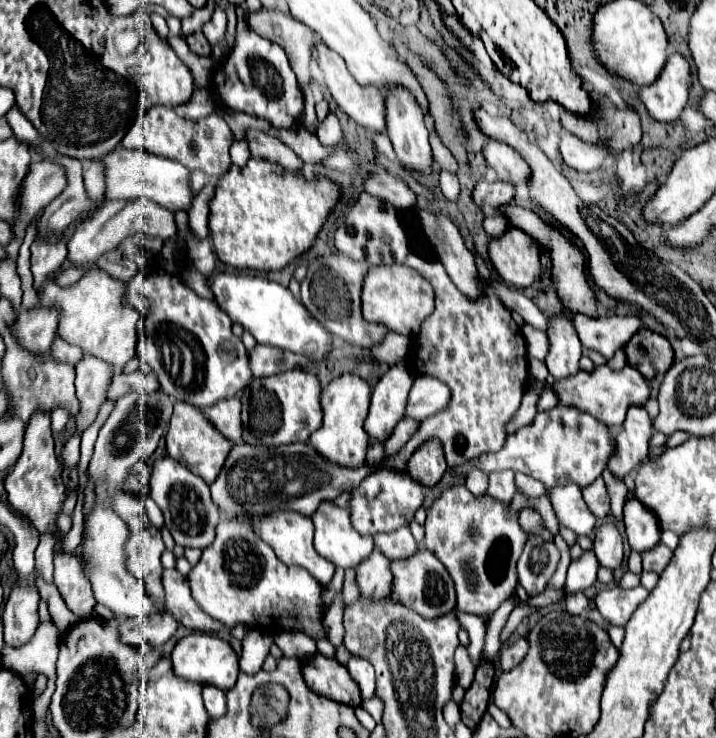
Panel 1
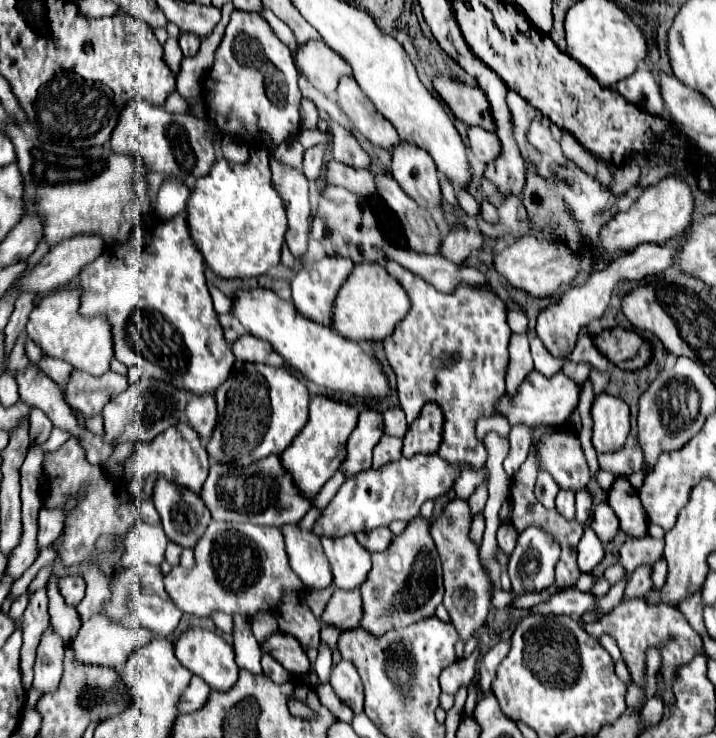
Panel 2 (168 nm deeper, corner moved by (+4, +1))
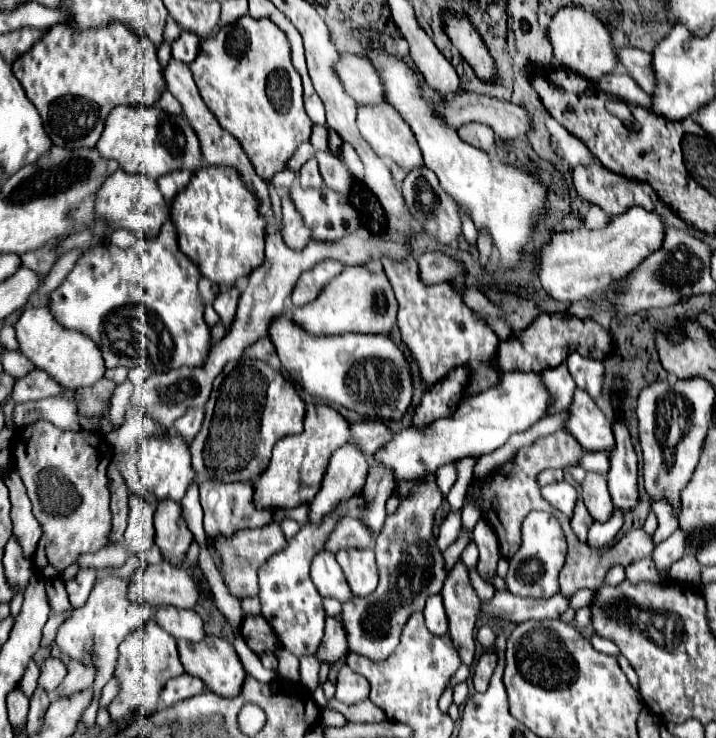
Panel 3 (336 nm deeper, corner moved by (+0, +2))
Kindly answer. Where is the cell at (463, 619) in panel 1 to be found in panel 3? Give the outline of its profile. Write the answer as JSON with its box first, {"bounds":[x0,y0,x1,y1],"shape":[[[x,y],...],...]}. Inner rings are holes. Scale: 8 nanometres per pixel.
{"bounds":[423,595,447,635],"shape":[[[431,595],[431,599],[425,603],[423,617],[425,617],[425,625],[429,627],[429,631],[433,631],[433,635],[447,633],[447,615],[441,595]]]}

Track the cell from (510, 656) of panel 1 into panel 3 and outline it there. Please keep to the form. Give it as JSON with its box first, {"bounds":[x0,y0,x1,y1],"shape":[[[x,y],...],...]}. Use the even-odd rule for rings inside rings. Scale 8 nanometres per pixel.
{"bounds":[473,651,497,693],"shape":[[[485,651],[479,657],[477,667],[475,667],[475,673],[473,673],[473,685],[475,685],[475,691],[477,693],[485,693],[487,691],[487,685],[489,685],[489,679],[493,675],[493,667],[495,665],[497,665],[495,651]]]}

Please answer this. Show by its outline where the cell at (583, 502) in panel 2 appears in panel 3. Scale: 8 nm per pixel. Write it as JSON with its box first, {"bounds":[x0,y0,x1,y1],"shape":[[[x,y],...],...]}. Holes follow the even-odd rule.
{"bounds":[571,499,593,543],"shape":[[[579,499],[577,505],[575,505],[575,513],[571,517],[571,529],[581,543],[587,541],[587,531],[589,531],[591,525],[593,525],[593,517],[589,515],[585,503],[581,503],[581,499]]]}

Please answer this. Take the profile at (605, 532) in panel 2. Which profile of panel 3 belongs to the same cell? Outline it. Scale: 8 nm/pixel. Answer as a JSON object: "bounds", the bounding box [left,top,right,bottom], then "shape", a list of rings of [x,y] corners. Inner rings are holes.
{"bounds":[581,471,613,521],"shape":[[[589,471],[581,483],[583,487],[583,503],[587,505],[591,517],[595,521],[605,521],[613,513],[613,501],[607,491],[607,481],[603,475]]]}

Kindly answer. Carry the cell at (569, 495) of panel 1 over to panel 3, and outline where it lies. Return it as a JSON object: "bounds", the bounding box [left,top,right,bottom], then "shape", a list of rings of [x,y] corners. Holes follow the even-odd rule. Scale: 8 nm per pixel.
{"bounds":[541,481,577,517],"shape":[[[559,481],[559,483],[545,485],[545,487],[541,489],[541,495],[543,495],[555,509],[559,509],[561,513],[565,513],[567,517],[573,515],[573,507],[575,507],[575,501],[577,501],[577,493],[575,493],[575,489],[573,489],[567,481]]]}

